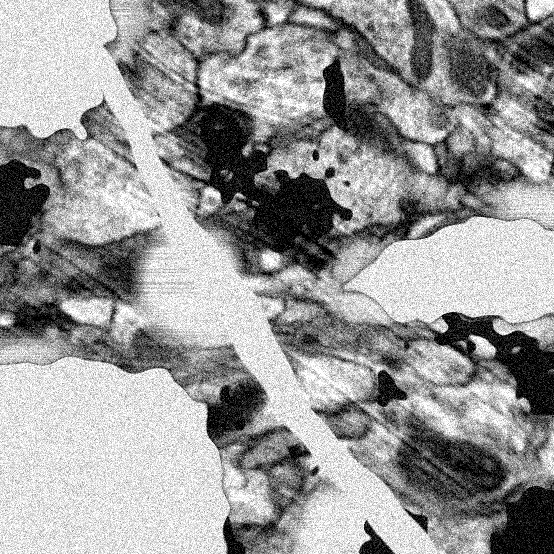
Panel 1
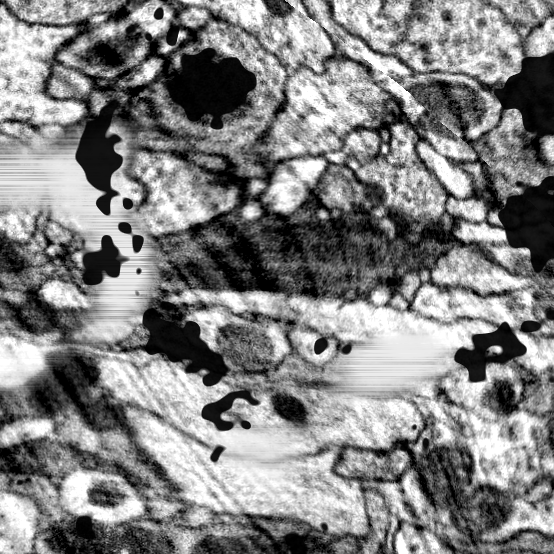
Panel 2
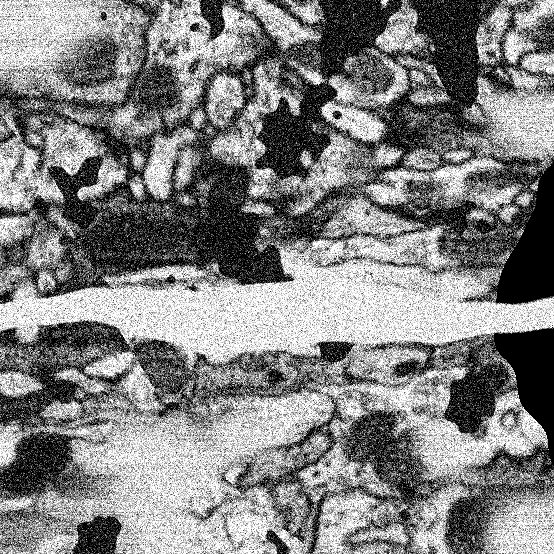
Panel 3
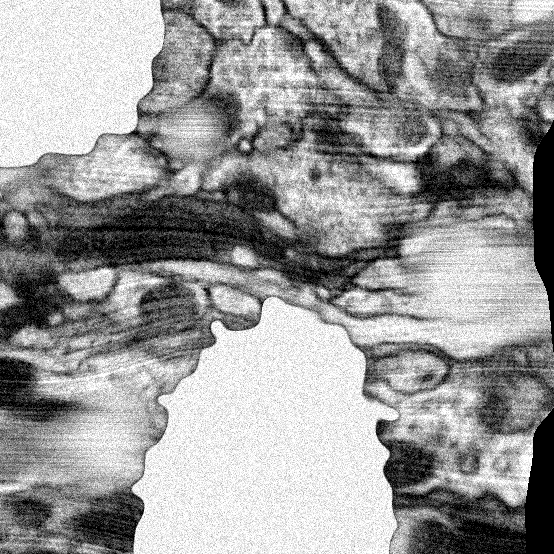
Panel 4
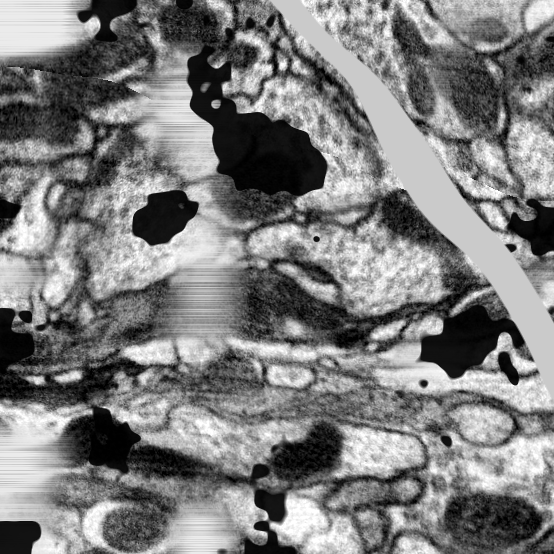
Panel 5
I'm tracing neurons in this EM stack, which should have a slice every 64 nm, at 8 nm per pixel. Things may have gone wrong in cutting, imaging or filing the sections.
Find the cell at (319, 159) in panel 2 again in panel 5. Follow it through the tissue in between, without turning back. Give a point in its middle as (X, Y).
(234, 251)

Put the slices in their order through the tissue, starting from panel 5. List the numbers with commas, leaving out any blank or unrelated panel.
5, 1, 4, 3, 2

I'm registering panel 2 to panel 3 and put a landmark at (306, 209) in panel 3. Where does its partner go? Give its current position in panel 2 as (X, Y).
(417, 244)

